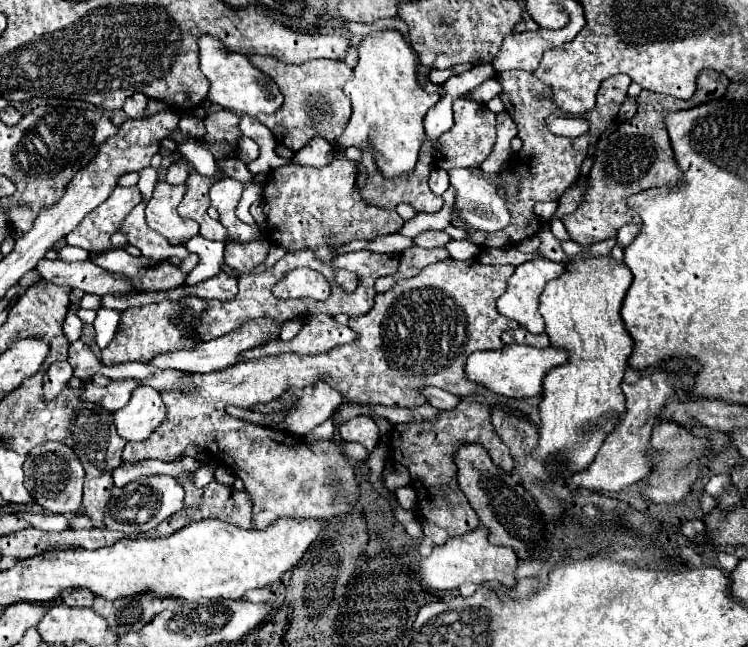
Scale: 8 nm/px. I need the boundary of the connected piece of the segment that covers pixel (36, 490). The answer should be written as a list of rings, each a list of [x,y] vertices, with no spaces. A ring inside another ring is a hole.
[[[55,441],[31,449],[25,461],[25,487],[31,491],[31,497],[51,513],[79,513],[83,475],[85,471],[77,455],[67,445]]]

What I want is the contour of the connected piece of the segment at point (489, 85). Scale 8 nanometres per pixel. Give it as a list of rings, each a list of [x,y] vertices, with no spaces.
[[[487,79],[487,81],[485,81],[485,83],[481,83],[477,89],[469,91],[469,97],[471,97],[473,101],[477,101],[477,103],[487,103],[489,99],[497,97],[499,93],[501,93],[499,83],[497,83],[495,79]]]

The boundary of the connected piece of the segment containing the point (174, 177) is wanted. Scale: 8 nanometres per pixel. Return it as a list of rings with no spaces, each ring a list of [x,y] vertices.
[[[181,159],[179,163],[173,163],[167,171],[167,183],[171,185],[179,185],[179,183],[185,183],[187,181],[187,175],[191,171],[191,163],[187,159]]]

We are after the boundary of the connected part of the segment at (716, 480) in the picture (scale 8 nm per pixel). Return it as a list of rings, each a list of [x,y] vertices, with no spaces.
[[[715,475],[705,486],[705,492],[711,497],[721,497],[725,487],[729,487],[729,485],[731,485],[731,477],[729,475]]]

